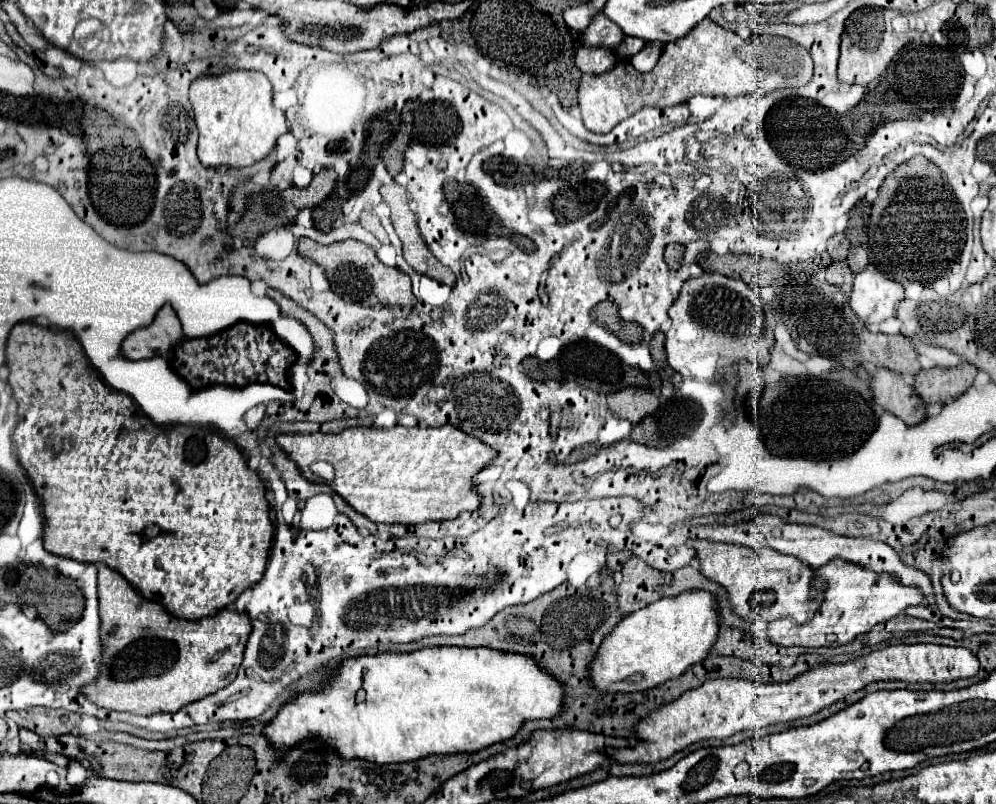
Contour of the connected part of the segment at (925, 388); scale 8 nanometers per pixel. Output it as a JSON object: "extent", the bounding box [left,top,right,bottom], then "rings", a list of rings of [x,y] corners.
{"extent":[914,361,978,405],"rings":[[[966,361],[954,369],[944,369],[944,367],[934,367],[928,371],[922,369],[916,375],[914,389],[926,405],[948,403],[972,387],[976,373],[978,369]]]}

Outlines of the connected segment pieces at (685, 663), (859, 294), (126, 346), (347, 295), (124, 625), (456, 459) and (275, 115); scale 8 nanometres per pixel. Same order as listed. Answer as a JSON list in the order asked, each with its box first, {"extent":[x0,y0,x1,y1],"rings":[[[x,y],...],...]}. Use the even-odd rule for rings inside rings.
[{"extent":[588,593,718,693],"rings":[[[682,593],[680,597],[668,597],[656,601],[636,613],[622,617],[622,621],[604,637],[596,655],[588,663],[588,679],[594,689],[602,693],[636,693],[658,687],[668,679],[680,677],[690,665],[706,657],[718,635],[718,613],[710,593]]]},{"extent":[850,267,904,323],"rings":[[[874,267],[854,275],[850,307],[864,323],[880,323],[896,315],[896,305],[904,299],[904,287],[886,279]]]},{"extent":[122,303,184,361],"rings":[[[166,303],[154,317],[154,321],[148,327],[132,331],[122,341],[122,357],[138,361],[138,359],[150,359],[156,355],[172,355],[174,345],[178,345],[184,339],[182,327],[178,317],[174,315],[174,309]]]},{"extent":[298,239,416,307],"rings":[[[300,239],[298,255],[318,263],[330,279],[332,291],[346,301],[356,301],[356,303],[362,303],[368,307],[374,307],[378,303],[386,305],[386,307],[414,307],[416,305],[410,277],[396,267],[388,267],[388,265],[380,263],[374,249],[360,241],[348,239],[342,243],[318,245],[312,239]]]},{"extent":[80,565,250,715],"rings":[[[98,565],[98,601],[102,623],[102,663],[96,681],[80,687],[80,693],[86,695],[86,699],[94,705],[108,711],[128,711],[134,715],[176,713],[184,705],[204,699],[234,681],[250,633],[248,615],[222,609],[218,615],[204,617],[200,621],[176,619],[158,603],[144,601],[122,575],[108,569],[106,565]]]},{"extent":[276,425,496,525],"rings":[[[394,425],[390,429],[350,427],[336,435],[334,433],[276,435],[276,443],[304,473],[310,473],[308,471],[310,463],[328,461],[336,469],[332,491],[338,493],[356,513],[368,517],[372,523],[402,523],[402,525],[456,519],[464,511],[474,511],[480,505],[480,497],[472,491],[472,477],[482,467],[486,467],[496,455],[494,449],[490,449],[476,437],[466,435],[450,425],[436,429],[432,427],[406,429],[402,425]]]},{"extent":[190,71,288,167],"rings":[[[228,71],[218,77],[198,77],[190,87],[190,103],[194,121],[200,133],[198,159],[204,167],[248,167],[264,159],[276,145],[276,139],[288,131],[286,117],[272,105],[272,85],[266,75],[258,71]]]}]

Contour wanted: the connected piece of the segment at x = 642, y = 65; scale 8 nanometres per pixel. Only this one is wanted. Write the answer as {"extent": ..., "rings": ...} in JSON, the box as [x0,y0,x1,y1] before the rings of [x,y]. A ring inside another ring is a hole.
{"extent":[630,43,662,73],"rings":[[[648,43],[646,49],[642,49],[640,53],[636,53],[634,57],[630,57],[630,63],[632,63],[640,73],[646,73],[646,71],[650,71],[650,69],[656,65],[660,53],[662,53],[662,45],[652,45],[652,43]]]}

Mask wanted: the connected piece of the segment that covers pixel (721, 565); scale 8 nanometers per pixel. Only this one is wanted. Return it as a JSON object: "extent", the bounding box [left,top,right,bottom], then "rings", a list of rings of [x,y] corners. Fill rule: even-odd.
{"extent":[688,539,820,625],"rings":[[[700,539],[688,541],[688,545],[696,549],[696,557],[700,559],[700,573],[726,589],[730,607],[742,619],[748,619],[750,623],[756,619],[770,623],[788,617],[798,625],[804,625],[818,611],[820,599],[810,599],[810,581],[814,571],[810,571],[802,561],[772,549],[762,549],[756,553],[744,545],[724,545]]]}

